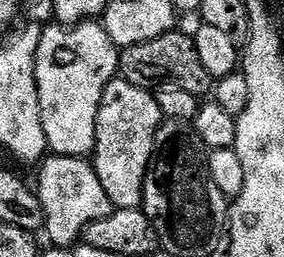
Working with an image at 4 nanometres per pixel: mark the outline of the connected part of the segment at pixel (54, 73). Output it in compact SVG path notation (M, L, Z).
M85 21L71 25L51 25L40 31L36 50L36 88L42 117L42 129L46 133L48 150L53 155L69 155L75 159L91 156L96 150L96 118L102 101L102 93L111 79L117 78L121 48L110 41L103 22Z

